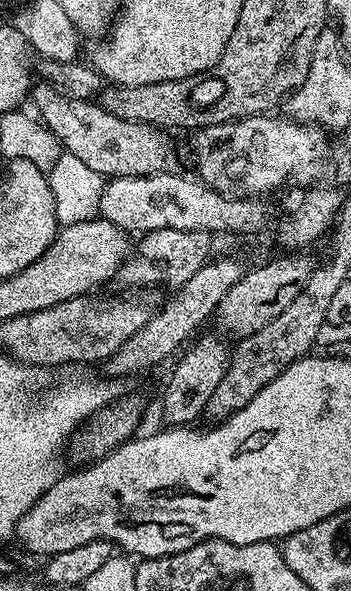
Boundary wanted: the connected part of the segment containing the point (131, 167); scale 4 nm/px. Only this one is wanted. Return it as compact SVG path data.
M46 80L37 81L32 86L31 100L39 121L55 134L61 149L79 158L103 178L150 176L167 173L175 167L169 135L159 127L121 120L105 112L95 101L63 95Z

